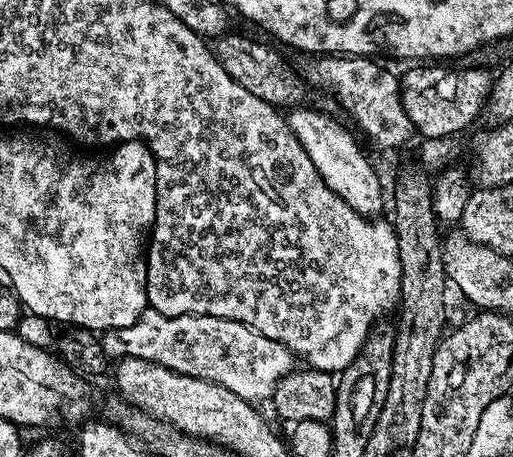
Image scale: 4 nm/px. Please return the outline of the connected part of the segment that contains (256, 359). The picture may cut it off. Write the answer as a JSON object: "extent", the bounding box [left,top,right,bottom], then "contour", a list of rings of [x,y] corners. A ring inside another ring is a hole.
{"extent":[101,307,296,403],"contour":[[[149,307],[145,308],[134,325],[103,332],[101,342],[110,359],[119,361],[130,357],[149,360],[179,374],[220,384],[251,403],[269,400],[280,379],[288,375],[296,365],[292,351],[273,338],[259,334],[245,323],[209,315],[164,315]]]}

